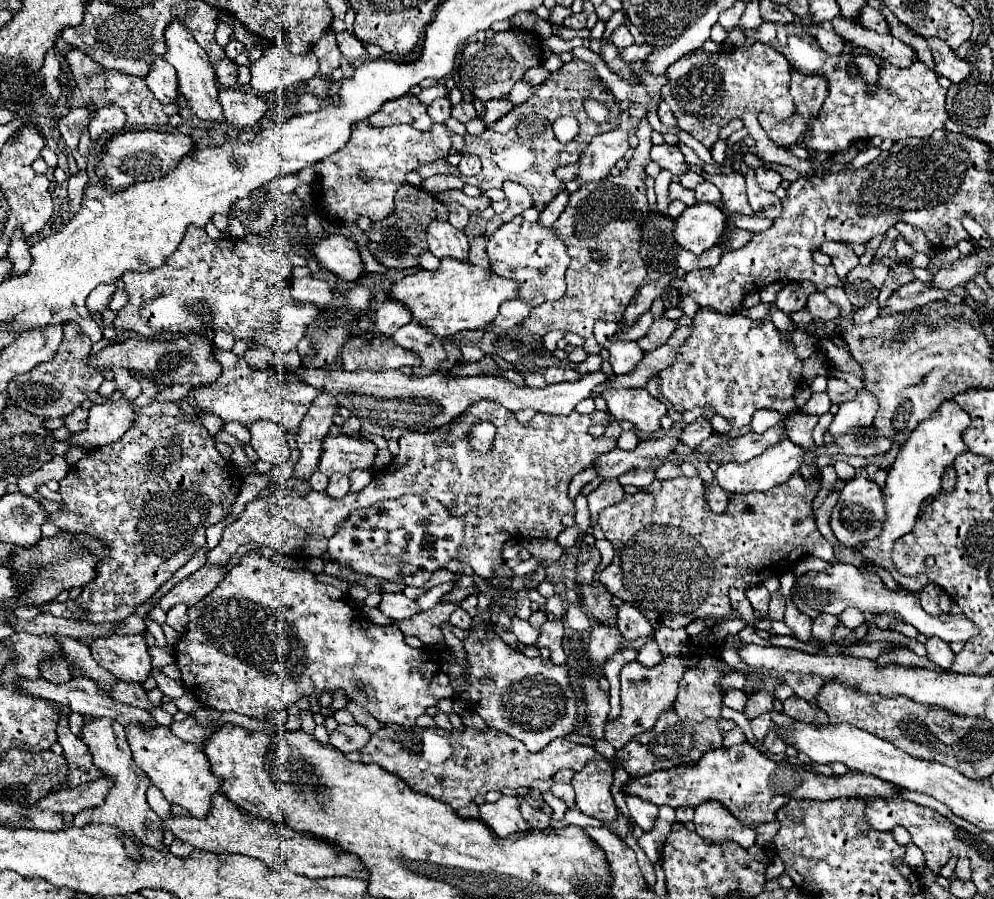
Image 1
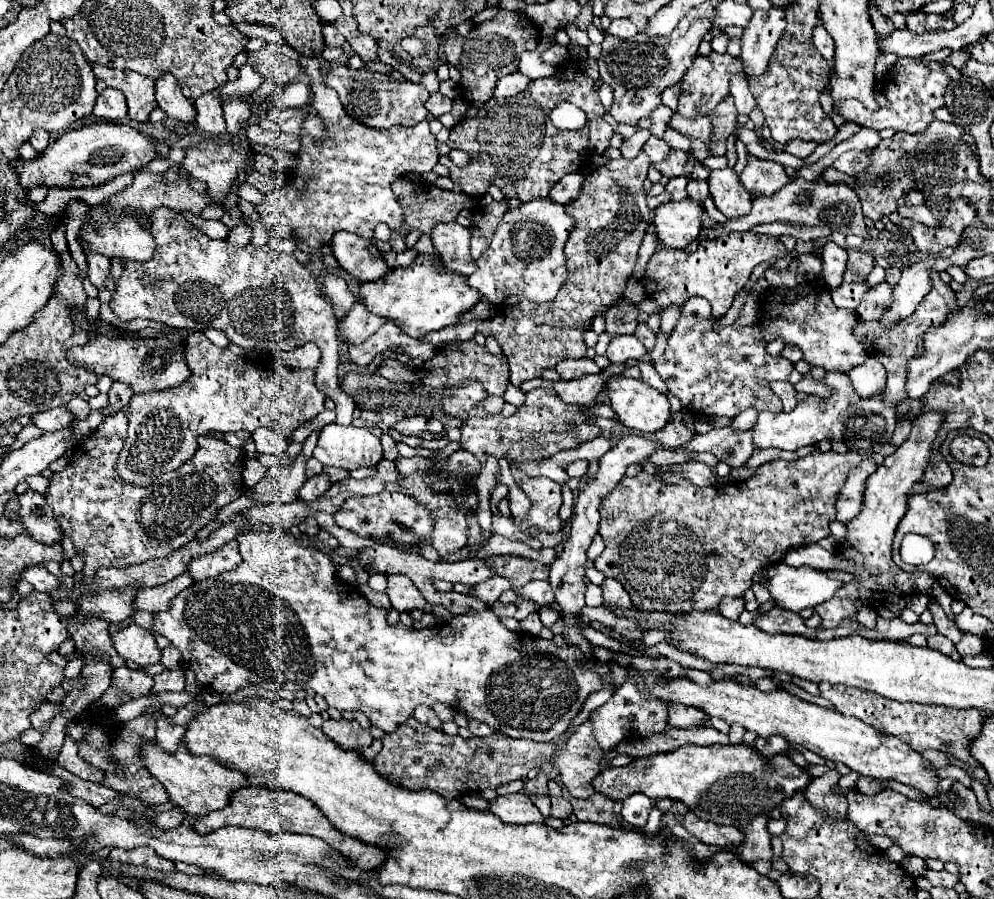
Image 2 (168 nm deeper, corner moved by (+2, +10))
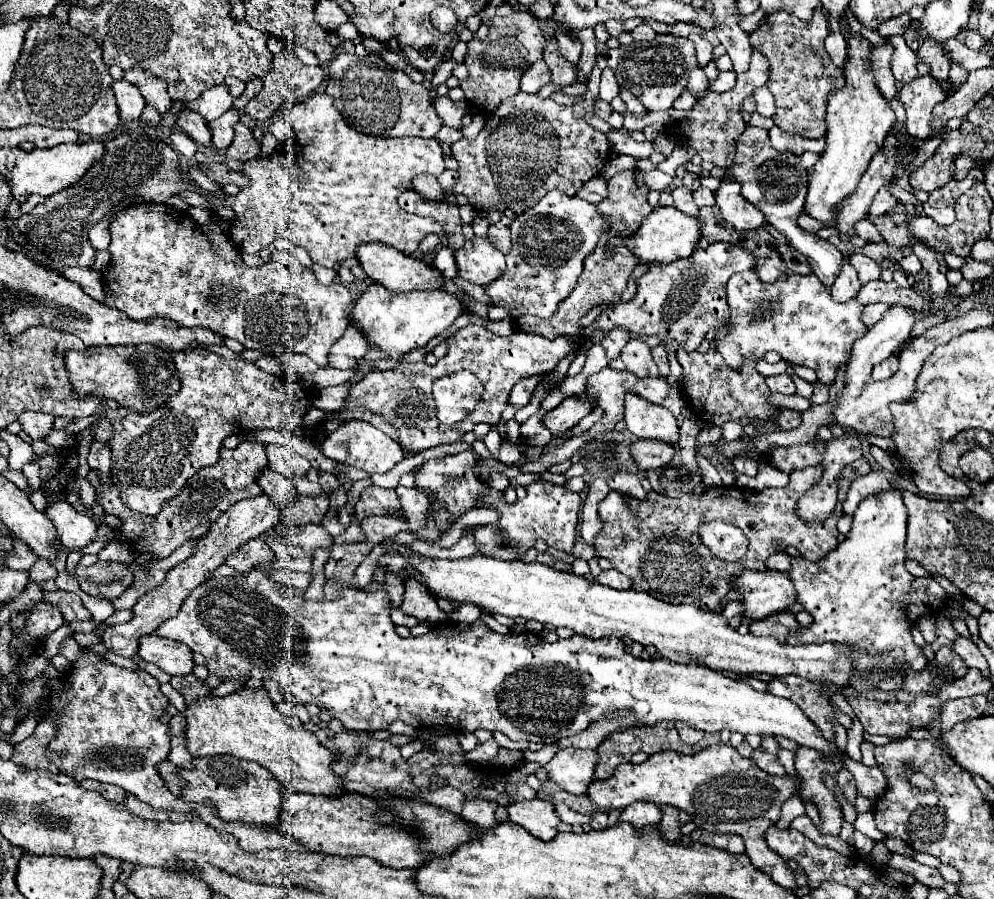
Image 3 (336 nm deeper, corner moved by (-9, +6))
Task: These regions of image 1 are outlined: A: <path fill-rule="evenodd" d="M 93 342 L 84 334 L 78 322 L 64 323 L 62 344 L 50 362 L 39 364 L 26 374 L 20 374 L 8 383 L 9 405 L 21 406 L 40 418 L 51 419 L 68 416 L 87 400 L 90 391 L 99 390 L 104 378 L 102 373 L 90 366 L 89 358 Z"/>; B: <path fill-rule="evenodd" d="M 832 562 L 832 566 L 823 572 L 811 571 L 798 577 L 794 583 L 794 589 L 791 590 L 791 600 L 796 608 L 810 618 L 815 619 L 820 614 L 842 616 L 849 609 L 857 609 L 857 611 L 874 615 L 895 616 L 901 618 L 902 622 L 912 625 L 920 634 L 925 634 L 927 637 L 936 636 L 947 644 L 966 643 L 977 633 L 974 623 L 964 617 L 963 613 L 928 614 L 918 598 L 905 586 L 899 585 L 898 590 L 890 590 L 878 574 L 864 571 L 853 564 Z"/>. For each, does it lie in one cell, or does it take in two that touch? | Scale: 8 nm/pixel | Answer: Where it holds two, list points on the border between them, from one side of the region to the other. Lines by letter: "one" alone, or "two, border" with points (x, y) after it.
A: one
B: one

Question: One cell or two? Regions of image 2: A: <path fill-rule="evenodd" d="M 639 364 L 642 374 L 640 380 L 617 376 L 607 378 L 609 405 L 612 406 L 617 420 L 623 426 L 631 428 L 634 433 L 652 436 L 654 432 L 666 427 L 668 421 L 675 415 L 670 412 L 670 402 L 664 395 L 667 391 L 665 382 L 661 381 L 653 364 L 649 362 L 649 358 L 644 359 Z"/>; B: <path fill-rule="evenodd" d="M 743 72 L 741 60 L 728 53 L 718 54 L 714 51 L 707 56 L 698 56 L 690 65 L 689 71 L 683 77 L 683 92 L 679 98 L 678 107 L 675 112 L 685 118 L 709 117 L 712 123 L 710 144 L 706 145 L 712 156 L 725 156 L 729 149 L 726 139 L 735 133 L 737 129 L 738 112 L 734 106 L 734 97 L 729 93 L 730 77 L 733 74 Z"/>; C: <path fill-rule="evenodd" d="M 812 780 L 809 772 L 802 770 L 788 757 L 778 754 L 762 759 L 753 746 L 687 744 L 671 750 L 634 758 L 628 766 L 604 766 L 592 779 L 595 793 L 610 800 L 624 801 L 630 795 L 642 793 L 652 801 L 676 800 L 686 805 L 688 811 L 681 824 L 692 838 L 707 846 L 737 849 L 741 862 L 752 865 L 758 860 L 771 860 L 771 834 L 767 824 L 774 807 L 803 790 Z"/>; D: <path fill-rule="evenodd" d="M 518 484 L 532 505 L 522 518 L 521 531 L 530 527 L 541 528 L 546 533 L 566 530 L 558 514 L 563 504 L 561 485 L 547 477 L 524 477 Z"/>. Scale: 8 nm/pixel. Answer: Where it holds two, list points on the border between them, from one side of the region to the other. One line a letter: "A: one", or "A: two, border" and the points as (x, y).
A: two, border (640, 379), (652, 386), (663, 393)
B: two, border (729, 93), (709, 112), (709, 116)
C: two, border (689, 811), (708, 821), (733, 825), (742, 834), (742, 840), (735, 847)
D: one

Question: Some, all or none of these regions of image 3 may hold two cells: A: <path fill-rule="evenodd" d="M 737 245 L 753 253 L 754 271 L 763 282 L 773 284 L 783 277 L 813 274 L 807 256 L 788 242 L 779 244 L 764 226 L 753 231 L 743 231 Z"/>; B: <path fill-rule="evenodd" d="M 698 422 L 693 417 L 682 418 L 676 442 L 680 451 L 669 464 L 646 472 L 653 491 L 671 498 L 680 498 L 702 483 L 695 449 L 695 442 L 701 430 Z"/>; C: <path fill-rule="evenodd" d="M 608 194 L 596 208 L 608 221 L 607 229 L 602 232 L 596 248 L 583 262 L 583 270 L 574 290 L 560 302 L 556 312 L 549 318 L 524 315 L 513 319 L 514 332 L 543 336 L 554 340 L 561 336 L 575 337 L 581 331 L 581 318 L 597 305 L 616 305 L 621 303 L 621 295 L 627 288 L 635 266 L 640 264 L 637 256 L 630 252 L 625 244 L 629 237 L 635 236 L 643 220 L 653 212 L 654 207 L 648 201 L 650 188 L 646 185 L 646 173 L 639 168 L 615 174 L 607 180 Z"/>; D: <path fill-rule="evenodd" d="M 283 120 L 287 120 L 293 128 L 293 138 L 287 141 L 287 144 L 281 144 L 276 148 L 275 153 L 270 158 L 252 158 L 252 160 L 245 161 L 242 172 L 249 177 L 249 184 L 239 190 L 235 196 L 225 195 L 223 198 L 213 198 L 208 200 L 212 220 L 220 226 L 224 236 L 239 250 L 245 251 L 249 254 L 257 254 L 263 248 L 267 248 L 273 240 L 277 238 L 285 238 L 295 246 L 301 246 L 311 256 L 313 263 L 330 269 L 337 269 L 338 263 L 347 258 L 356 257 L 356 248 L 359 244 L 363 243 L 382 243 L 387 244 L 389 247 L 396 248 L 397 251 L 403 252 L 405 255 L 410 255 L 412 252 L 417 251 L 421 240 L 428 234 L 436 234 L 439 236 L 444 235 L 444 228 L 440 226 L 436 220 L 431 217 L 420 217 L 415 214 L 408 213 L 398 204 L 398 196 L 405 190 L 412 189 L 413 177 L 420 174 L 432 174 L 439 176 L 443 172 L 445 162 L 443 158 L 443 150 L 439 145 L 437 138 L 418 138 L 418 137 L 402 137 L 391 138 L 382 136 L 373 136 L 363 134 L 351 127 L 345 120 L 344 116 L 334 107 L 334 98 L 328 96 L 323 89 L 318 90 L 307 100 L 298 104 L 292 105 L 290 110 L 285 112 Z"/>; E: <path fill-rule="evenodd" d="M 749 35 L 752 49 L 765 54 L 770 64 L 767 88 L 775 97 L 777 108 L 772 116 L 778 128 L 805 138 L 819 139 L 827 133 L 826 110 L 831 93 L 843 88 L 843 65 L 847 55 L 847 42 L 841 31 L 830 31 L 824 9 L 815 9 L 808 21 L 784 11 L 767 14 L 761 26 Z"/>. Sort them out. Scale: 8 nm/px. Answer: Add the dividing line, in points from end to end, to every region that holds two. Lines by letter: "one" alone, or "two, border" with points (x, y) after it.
A: one
B: one
C: one
D: one
E: two, border (830, 31), (823, 40), (823, 46), (829, 58), (841, 67)

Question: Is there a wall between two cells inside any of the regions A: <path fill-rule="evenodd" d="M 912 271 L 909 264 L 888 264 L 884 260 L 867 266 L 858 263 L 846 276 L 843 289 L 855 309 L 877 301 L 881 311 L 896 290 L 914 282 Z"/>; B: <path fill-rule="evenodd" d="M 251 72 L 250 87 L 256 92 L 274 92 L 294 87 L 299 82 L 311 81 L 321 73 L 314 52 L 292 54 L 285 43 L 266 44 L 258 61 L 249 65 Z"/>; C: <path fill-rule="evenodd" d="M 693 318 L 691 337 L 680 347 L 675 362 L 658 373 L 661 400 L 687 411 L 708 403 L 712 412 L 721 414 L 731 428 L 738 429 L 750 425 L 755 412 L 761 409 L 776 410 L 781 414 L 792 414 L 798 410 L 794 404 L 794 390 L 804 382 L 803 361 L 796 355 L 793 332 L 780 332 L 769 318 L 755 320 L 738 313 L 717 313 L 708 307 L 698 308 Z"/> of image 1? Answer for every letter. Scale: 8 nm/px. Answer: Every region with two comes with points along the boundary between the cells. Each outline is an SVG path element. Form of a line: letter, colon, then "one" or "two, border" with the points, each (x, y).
A: two, border (889, 264), (887, 276), (878, 292), (877, 300)
B: one
C: one

